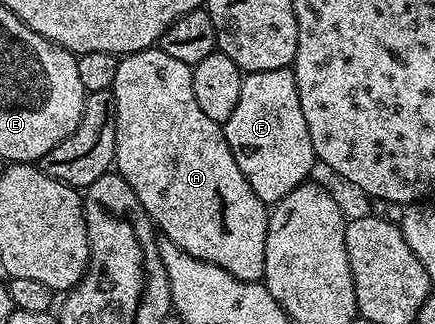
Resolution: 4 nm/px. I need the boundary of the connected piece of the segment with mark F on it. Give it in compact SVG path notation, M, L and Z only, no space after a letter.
M290 68L246 74L241 83L241 99L237 99L237 107L233 107L233 115L229 115L229 119L222 122L222 127L225 139L229 143L229 151L233 151L233 159L237 159L237 167L241 167L245 179L249 179L249 187L253 187L257 199L261 199L263 204L268 207L274 205L276 201L285 199L285 195L289 195L298 185L304 184L310 178L307 176L310 175L311 168L317 165L317 158L313 151L313 139L309 135L309 127L305 123L305 115L301 112L301 99L297 91L297 79Z

